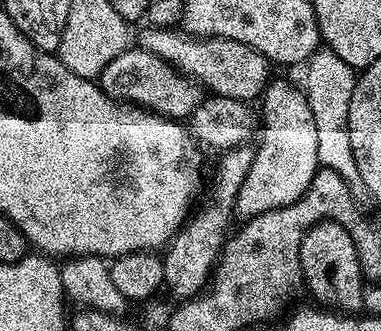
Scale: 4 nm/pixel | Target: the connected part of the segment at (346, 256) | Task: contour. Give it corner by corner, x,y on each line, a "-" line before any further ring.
318,221
301,239
301,271
303,272
303,285
317,300
320,306
344,315
355,315
363,309
363,291
365,278
363,268
357,255
357,247
349,235
349,231
336,221

